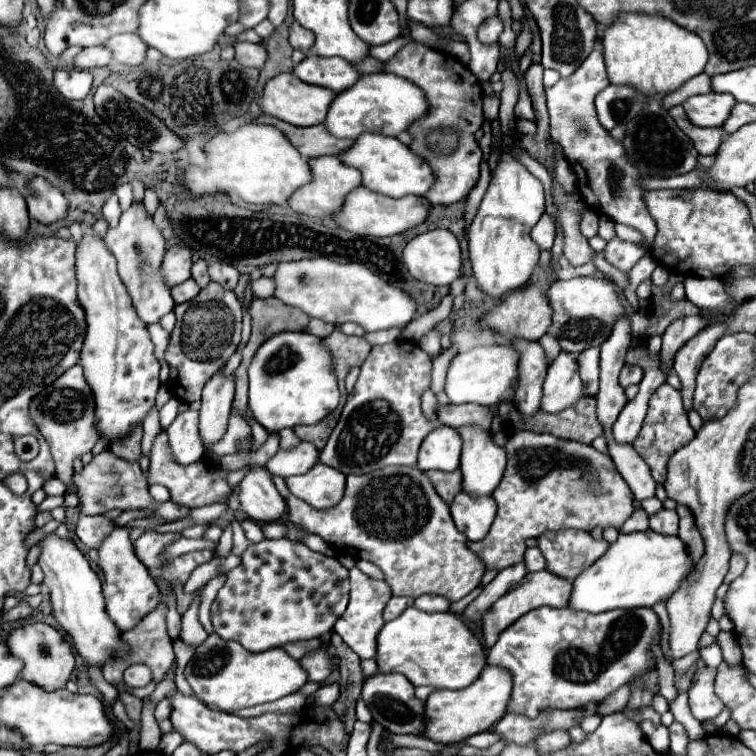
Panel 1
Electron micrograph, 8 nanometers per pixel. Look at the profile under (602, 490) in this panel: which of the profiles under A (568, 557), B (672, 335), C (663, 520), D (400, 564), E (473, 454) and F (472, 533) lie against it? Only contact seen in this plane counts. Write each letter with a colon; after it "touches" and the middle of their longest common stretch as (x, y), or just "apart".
A: touches (564, 529)
B: apart
C: apart
D: touches (475, 554)
E: touches (503, 471)
F: touches (492, 522)

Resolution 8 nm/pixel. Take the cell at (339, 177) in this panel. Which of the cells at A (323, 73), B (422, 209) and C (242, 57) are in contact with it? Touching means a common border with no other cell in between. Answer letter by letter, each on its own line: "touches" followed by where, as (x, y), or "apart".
A: apart
B: touches (344, 201)
C: apart

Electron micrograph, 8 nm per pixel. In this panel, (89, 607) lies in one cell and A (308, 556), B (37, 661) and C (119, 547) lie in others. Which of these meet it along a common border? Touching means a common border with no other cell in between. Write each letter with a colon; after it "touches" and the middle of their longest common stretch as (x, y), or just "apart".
A: apart
B: touches (67, 636)
C: touches (104, 606)

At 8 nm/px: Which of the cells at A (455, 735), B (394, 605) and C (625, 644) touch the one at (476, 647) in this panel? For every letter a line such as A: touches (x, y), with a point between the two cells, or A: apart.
A: touches (466, 686)
B: touches (399, 615)
C: touches (486, 656)

